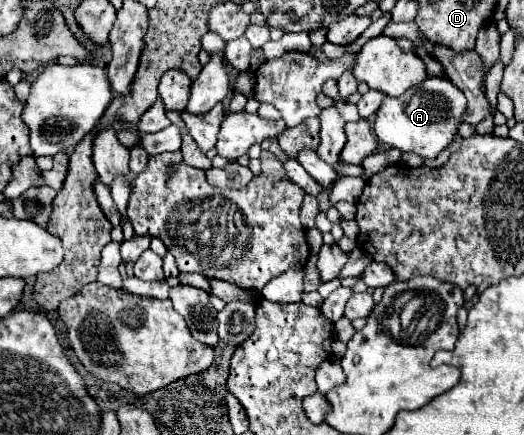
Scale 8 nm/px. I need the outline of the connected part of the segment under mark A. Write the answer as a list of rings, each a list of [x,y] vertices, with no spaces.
[[[430,78],[420,88],[410,88],[404,96],[382,102],[374,120],[374,134],[380,142],[402,152],[414,152],[422,158],[436,158],[440,150],[454,142],[462,114],[466,112],[464,94],[444,78]]]

